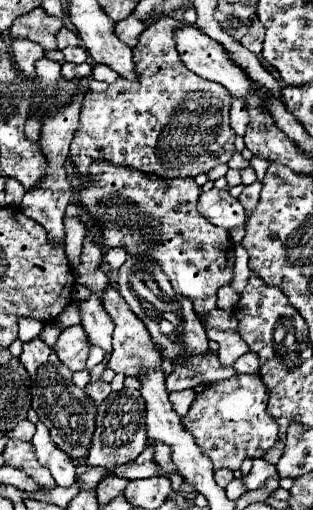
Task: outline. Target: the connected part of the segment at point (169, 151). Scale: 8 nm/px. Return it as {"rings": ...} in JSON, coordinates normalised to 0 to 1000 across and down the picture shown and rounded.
{"rings":[[[514,31],[502,43],[482,47],[482,55],[470,55],[450,67],[444,86],[425,94],[425,122],[444,145],[438,161],[406,161],[399,153],[380,149],[374,161],[355,165],[335,180],[272,184],[252,251],[227,275],[227,302],[220,302],[240,341],[265,361],[291,361],[284,322],[297,322],[297,314],[412,325],[476,345],[540,353],[655,341],[681,325],[732,318],[732,310],[751,302],[744,286],[751,259],[732,247],[738,188],[706,165],[661,161],[578,125],[553,78],[559,51],[578,51],[578,43],[540,31]]]}

